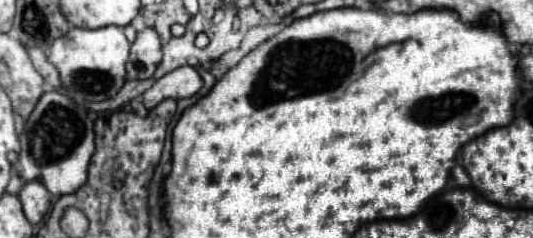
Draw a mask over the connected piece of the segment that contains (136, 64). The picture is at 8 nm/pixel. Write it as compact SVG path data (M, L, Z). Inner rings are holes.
M144 28L136 34L136 40L130 48L130 60L126 64L128 80L146 80L152 78L156 66L162 60L160 38L154 28Z

